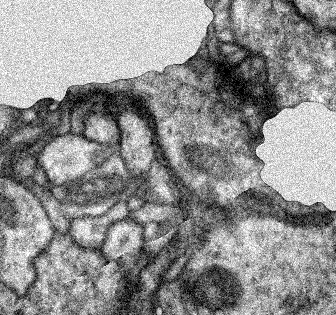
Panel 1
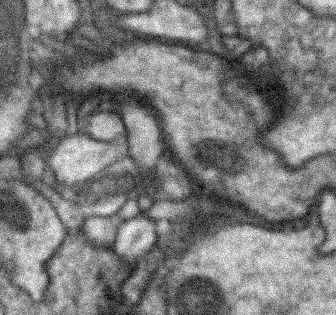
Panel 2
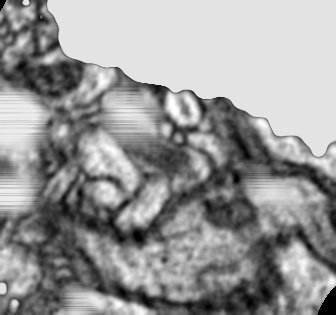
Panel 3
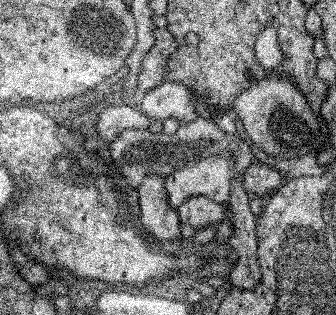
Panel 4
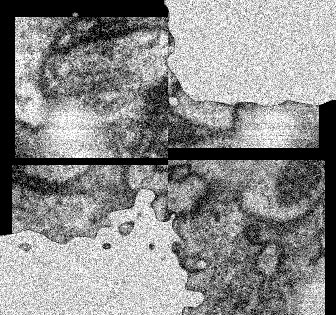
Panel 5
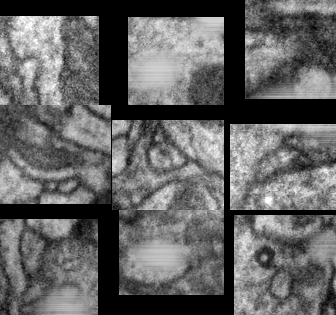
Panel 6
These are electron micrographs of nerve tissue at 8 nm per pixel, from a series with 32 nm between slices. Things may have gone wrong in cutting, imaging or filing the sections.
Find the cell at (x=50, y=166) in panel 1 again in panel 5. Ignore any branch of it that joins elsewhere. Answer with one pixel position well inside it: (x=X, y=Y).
(x=216, y=113)

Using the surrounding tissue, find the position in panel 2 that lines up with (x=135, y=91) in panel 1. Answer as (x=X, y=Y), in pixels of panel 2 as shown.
(x=140, y=88)

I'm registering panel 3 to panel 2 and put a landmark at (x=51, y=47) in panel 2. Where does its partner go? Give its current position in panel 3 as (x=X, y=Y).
(x=29, y=243)

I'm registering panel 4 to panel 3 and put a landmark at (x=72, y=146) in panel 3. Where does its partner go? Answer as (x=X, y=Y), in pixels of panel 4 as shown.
(x=248, y=182)

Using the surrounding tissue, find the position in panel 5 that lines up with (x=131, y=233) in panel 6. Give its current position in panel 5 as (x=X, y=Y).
(x=37, y=140)

